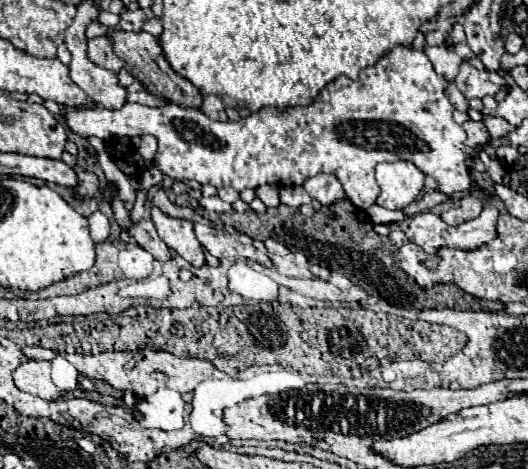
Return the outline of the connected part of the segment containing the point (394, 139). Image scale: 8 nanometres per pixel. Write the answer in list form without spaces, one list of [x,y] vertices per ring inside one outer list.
[[[403,45],[393,47],[393,51],[379,57],[375,65],[365,67],[359,75],[359,81],[351,81],[349,77],[341,75],[329,81],[311,105],[291,107],[283,113],[265,107],[249,115],[247,119],[221,123],[209,119],[201,109],[183,109],[179,105],[147,107],[139,103],[125,103],[121,109],[63,107],[67,127],[81,137],[99,137],[103,141],[111,141],[123,135],[155,135],[159,141],[155,159],[167,159],[167,165],[155,167],[175,181],[195,179],[201,185],[213,185],[217,189],[233,187],[237,191],[243,191],[247,187],[257,189],[261,185],[303,185],[313,175],[333,173],[343,183],[347,199],[359,209],[369,209],[375,203],[379,195],[375,167],[383,161],[411,161],[419,171],[431,175],[437,181],[439,189],[447,195],[477,189],[465,163],[467,149],[463,145],[463,127],[453,121],[451,113],[453,105],[447,97],[447,81],[435,73],[429,57],[423,51],[415,51]]]

